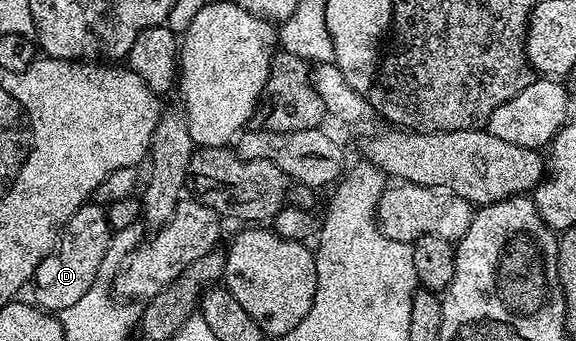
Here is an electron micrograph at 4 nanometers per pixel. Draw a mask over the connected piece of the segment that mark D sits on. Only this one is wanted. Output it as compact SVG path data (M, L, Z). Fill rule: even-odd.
M86 203L77 211L60 231L58 244L46 259L36 268L34 286L36 285L35 304L45 311L59 311L74 307L86 291L96 284L101 272L102 259L109 256L108 240L110 226L105 210L95 203Z

